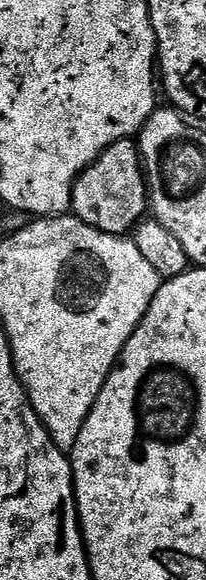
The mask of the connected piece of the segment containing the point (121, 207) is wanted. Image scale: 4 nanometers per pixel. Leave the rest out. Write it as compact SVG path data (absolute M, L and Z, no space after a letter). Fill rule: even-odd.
M134 138L109 145L109 149L105 149L97 161L82 171L71 190L71 211L85 225L110 235L126 236L143 222L149 211L149 192L147 176Z

